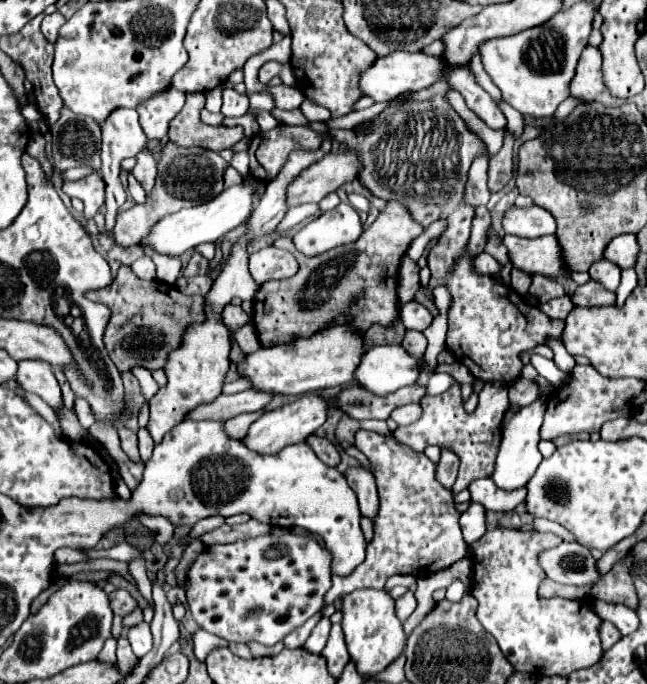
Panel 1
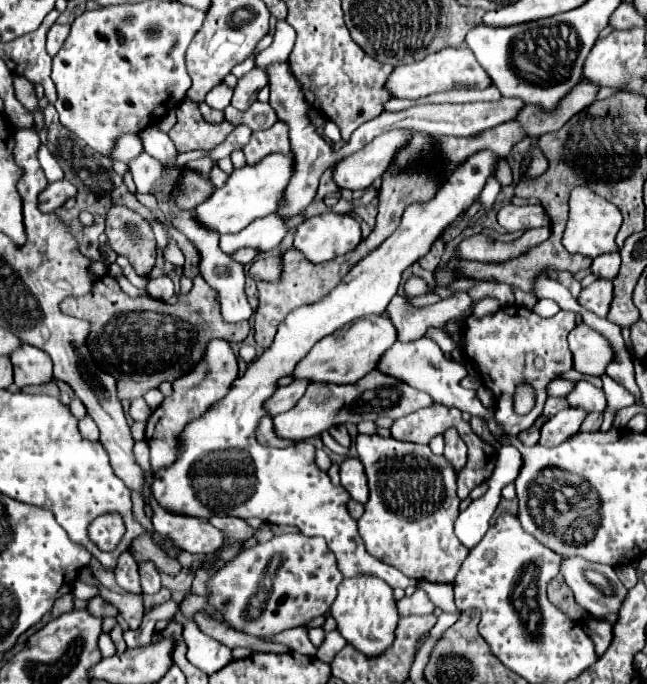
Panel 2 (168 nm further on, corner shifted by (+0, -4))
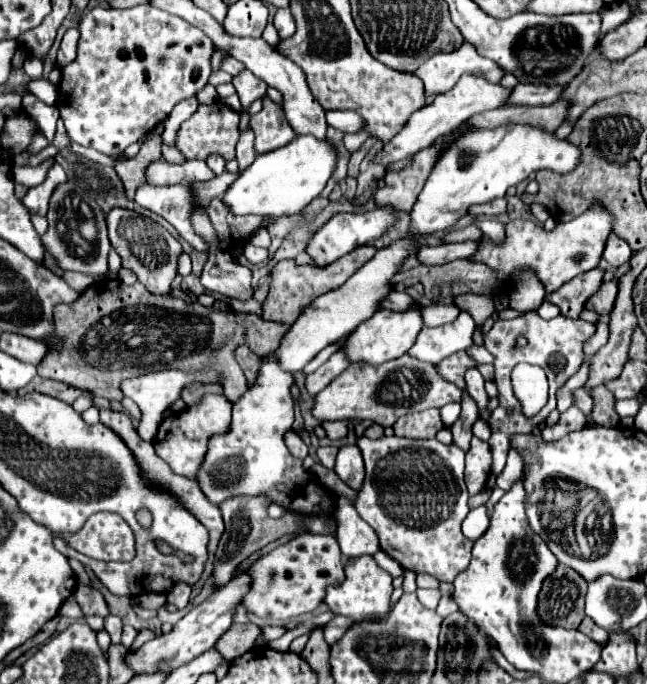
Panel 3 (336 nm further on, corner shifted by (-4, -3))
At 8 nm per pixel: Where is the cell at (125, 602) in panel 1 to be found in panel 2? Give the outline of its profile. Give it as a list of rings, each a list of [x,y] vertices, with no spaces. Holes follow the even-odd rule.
[[[101,596],[89,600],[87,608],[89,608],[89,612],[91,612],[93,616],[101,616],[101,618],[105,618],[105,616],[117,616],[117,614],[119,614],[119,610],[117,610],[113,604],[109,604],[107,600],[103,600]]]

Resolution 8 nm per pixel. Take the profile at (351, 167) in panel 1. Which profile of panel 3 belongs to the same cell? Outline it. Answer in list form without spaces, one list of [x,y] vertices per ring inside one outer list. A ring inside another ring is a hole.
[[[463,75],[459,79],[459,83],[447,91],[447,93],[441,93],[437,95],[427,107],[425,111],[417,111],[417,115],[413,115],[413,119],[409,119],[409,123],[405,125],[405,131],[397,133],[389,147],[383,145],[383,149],[377,153],[375,161],[379,161],[381,165],[389,165],[389,163],[397,163],[401,159],[407,159],[409,155],[415,155],[417,151],[429,147],[435,143],[435,139],[447,135],[449,131],[455,131],[455,127],[463,125],[467,119],[471,119],[473,115],[477,113],[483,113],[483,111],[489,111],[489,109],[499,109],[503,107],[509,97],[511,97],[511,91],[513,89],[507,89],[507,87],[501,87],[501,83],[489,83],[485,77],[477,77],[477,75]]]

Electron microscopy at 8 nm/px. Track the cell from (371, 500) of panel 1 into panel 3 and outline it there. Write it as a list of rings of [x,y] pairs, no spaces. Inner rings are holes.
[[[343,445],[337,453],[337,463],[335,463],[335,473],[351,487],[357,491],[361,487],[365,469],[363,469],[363,457],[357,445]]]

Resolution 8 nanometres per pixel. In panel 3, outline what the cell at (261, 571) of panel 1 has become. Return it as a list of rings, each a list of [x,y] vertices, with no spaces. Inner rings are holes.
[[[299,535],[265,553],[251,565],[253,583],[243,599],[247,611],[263,619],[289,619],[313,611],[325,597],[325,587],[343,579],[343,555],[335,535]]]

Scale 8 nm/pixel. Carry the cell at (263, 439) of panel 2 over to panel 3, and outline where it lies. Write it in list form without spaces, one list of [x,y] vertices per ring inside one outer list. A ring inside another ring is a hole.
[[[289,431],[287,435],[285,435],[285,445],[289,447],[289,451],[291,451],[291,455],[295,455],[297,459],[305,459],[307,457],[307,445],[303,443],[303,439],[297,435],[297,433],[293,433],[293,431]]]

